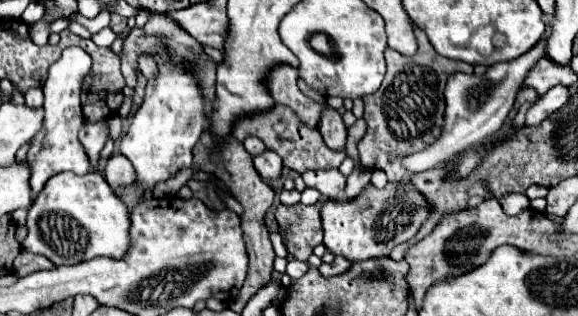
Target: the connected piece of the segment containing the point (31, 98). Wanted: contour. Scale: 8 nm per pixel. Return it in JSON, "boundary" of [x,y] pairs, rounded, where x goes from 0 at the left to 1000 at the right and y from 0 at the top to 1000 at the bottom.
{"boundary":[[[52,278],[42,297],[43,329],[52,342],[69,342],[76,326],[73,278]]]}

